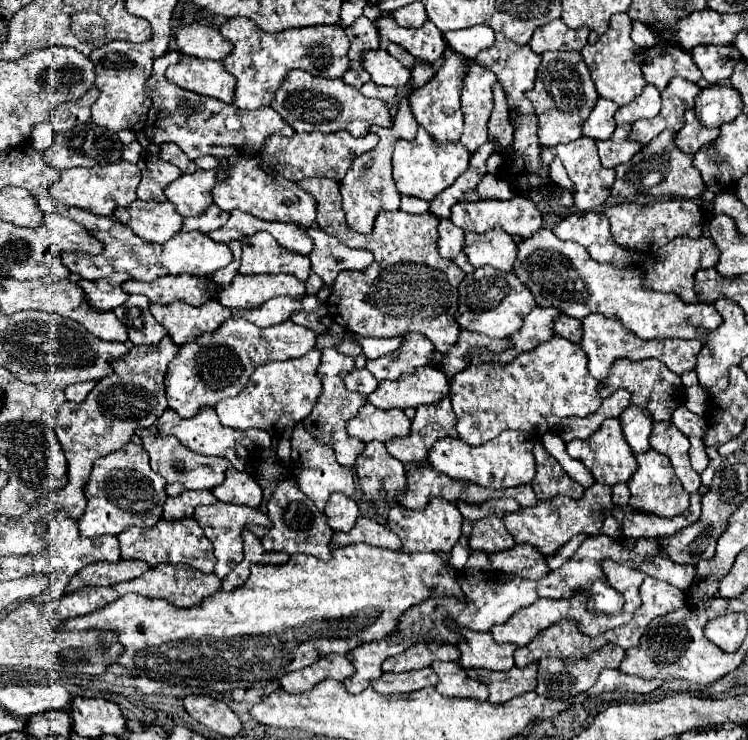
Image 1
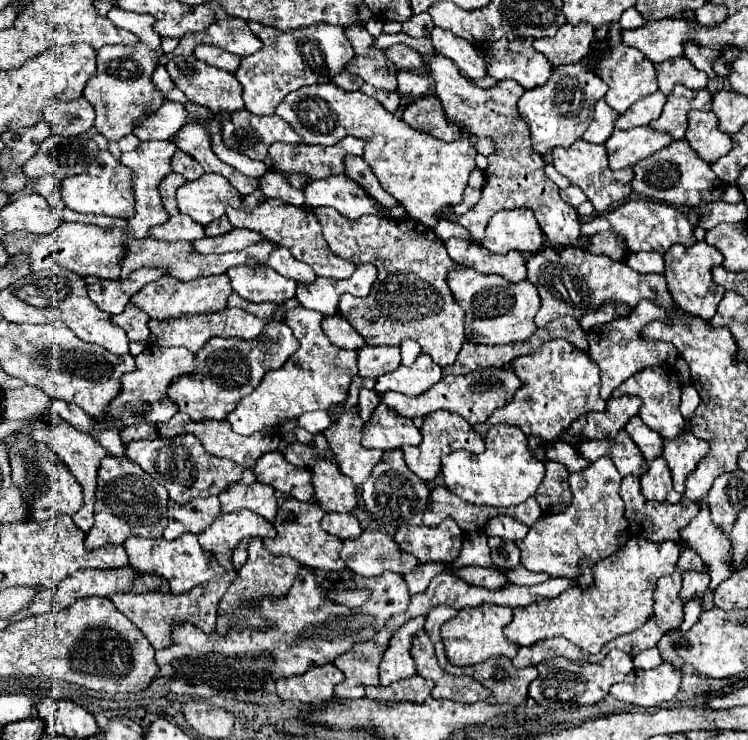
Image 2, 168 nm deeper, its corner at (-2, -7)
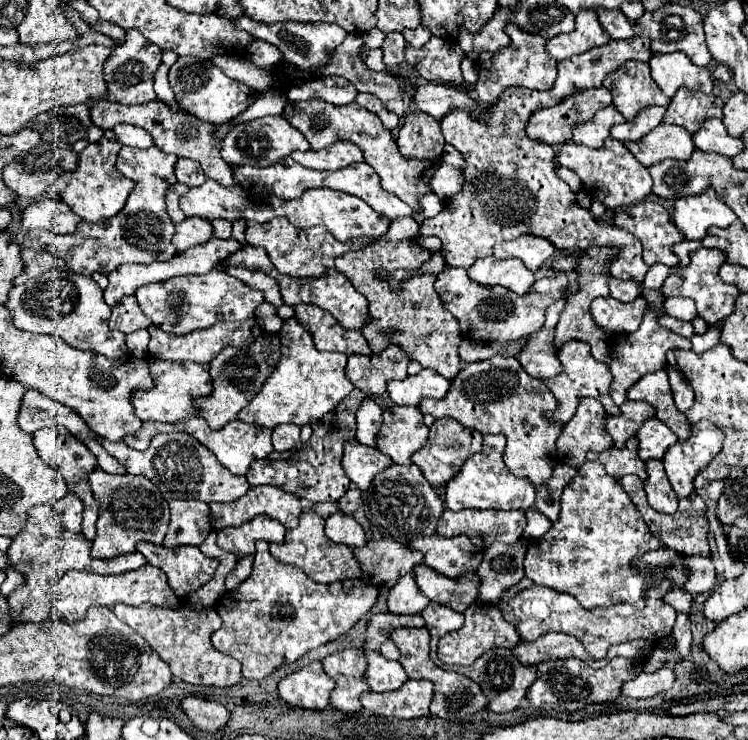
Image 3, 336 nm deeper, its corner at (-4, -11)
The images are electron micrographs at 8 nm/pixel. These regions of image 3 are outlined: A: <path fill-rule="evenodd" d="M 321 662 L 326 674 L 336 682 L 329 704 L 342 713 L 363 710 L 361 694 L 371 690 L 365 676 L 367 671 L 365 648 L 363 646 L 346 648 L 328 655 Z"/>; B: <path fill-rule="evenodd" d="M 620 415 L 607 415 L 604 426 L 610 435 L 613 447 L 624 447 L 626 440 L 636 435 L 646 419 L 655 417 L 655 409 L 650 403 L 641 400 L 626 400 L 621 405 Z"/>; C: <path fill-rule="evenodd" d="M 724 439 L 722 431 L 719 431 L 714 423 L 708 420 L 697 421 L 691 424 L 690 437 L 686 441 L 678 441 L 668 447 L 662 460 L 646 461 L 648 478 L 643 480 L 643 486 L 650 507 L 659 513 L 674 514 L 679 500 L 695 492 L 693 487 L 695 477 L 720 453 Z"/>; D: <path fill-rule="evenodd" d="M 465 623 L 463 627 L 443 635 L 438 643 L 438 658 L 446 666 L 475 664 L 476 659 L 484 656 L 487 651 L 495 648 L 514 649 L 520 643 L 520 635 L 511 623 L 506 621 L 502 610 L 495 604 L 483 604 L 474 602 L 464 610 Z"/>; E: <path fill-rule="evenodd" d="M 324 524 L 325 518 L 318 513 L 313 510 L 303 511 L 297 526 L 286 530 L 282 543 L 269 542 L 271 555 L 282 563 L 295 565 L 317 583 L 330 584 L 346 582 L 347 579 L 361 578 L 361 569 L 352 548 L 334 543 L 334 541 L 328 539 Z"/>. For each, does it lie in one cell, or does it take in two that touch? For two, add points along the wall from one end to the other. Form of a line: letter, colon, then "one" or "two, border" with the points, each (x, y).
A: one
B: one
C: two, border (661, 460), (669, 484), (679, 499)
D: one
E: one

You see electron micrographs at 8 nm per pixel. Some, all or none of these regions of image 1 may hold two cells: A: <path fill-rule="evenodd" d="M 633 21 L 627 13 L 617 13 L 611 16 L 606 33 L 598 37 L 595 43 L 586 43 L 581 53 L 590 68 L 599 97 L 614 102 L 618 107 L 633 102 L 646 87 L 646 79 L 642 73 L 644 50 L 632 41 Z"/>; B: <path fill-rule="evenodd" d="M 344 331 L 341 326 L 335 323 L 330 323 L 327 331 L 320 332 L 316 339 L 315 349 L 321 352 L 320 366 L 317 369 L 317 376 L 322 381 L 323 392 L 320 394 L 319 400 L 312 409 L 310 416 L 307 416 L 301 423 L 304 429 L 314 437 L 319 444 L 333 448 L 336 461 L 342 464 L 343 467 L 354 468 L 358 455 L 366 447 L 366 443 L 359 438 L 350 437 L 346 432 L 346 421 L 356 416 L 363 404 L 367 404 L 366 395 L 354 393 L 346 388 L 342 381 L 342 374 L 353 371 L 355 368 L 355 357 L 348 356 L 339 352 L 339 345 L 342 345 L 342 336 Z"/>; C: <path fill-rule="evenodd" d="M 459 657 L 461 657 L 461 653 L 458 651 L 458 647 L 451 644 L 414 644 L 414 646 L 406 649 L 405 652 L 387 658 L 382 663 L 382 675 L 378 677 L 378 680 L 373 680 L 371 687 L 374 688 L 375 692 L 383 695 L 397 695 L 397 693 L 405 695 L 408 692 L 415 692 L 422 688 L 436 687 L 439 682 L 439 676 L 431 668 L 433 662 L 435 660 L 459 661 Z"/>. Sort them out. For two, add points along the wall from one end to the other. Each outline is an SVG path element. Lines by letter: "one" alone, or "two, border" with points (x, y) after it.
A: one
B: one
C: two, border (430, 667), (398, 672), (383, 672)

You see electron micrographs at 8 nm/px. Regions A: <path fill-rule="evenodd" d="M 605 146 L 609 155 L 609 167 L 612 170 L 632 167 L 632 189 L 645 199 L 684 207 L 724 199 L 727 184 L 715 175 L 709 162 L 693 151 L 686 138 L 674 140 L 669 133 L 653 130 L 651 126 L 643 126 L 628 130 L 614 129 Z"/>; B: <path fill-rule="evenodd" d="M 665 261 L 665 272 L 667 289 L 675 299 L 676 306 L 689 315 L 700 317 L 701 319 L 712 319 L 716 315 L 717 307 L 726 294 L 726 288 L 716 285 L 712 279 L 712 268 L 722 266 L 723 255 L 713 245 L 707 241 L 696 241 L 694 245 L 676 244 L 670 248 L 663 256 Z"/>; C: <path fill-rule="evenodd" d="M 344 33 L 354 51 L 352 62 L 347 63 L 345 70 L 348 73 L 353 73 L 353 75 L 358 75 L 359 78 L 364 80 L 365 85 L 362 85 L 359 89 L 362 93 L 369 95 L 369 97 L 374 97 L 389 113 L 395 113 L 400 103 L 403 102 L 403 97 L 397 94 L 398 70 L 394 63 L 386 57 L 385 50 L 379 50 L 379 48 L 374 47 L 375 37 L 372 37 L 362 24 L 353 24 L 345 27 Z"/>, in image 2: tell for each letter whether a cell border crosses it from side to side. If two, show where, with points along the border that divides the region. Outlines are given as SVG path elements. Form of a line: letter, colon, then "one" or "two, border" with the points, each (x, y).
A: two, border (675, 140), (643, 158), (633, 168)
B: one
C: two, border (365, 84), (368, 83), (384, 90), (396, 92)

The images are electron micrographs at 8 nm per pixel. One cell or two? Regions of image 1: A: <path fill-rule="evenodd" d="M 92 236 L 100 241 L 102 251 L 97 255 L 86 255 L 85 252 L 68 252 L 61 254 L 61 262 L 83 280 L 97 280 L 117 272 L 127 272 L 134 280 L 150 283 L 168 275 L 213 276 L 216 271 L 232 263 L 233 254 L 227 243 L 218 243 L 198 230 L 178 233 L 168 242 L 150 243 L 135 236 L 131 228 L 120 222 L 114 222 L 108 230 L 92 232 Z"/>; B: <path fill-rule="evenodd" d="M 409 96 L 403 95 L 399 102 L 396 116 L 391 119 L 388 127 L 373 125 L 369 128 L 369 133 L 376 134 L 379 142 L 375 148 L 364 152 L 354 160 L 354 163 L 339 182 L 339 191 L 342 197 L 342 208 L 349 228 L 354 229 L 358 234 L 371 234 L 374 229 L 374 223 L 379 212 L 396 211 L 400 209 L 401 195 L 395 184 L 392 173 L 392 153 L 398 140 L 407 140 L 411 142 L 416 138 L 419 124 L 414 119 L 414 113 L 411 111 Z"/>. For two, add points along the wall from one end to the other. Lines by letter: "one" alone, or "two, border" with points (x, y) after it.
A: one
B: one

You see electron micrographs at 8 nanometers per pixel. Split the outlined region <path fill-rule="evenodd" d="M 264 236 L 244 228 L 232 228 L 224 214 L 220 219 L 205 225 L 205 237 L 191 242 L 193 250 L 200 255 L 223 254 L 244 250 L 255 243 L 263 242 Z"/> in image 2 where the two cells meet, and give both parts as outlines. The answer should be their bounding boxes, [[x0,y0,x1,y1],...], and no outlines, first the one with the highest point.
[[205,214,232,237],[191,228,264,255]]

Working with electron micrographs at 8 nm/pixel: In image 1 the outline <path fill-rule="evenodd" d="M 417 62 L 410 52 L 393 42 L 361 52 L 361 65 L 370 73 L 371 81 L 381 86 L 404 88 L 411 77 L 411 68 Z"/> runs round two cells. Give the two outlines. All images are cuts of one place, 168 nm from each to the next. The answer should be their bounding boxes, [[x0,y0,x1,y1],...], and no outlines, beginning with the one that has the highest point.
[[385,42,417,69],[361,46,411,88]]

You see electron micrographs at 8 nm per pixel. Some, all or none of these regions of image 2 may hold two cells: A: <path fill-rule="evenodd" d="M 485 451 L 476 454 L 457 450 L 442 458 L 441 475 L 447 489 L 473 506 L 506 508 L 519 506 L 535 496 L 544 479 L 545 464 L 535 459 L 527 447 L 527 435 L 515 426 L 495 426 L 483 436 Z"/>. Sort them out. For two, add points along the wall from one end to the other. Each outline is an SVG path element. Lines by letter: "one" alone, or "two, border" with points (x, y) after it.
A: one

